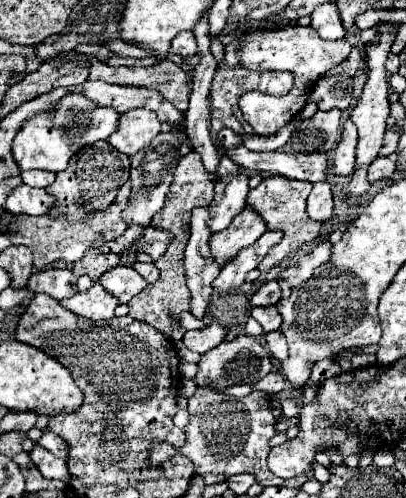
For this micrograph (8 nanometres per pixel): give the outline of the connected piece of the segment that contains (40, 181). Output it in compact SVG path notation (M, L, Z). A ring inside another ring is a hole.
M27 170L21 172L21 178L27 186L33 188L47 188L55 182L55 172L45 172L45 170Z

